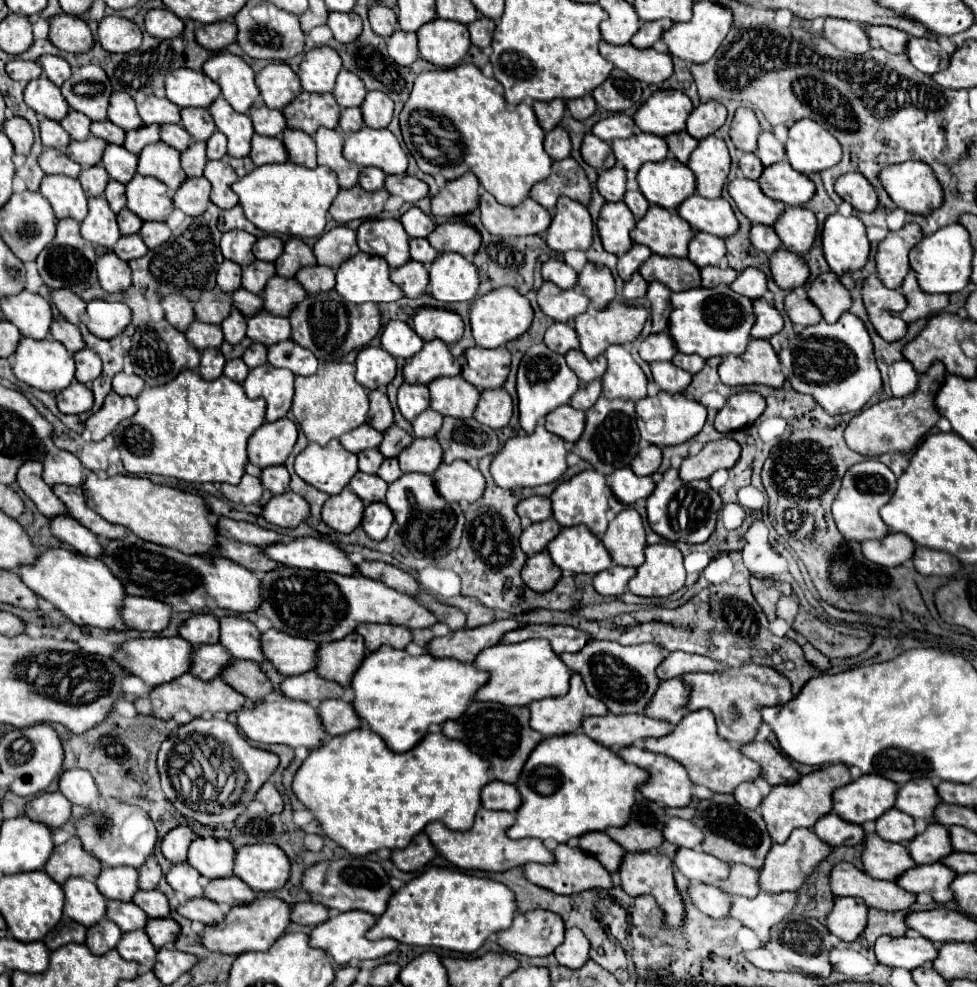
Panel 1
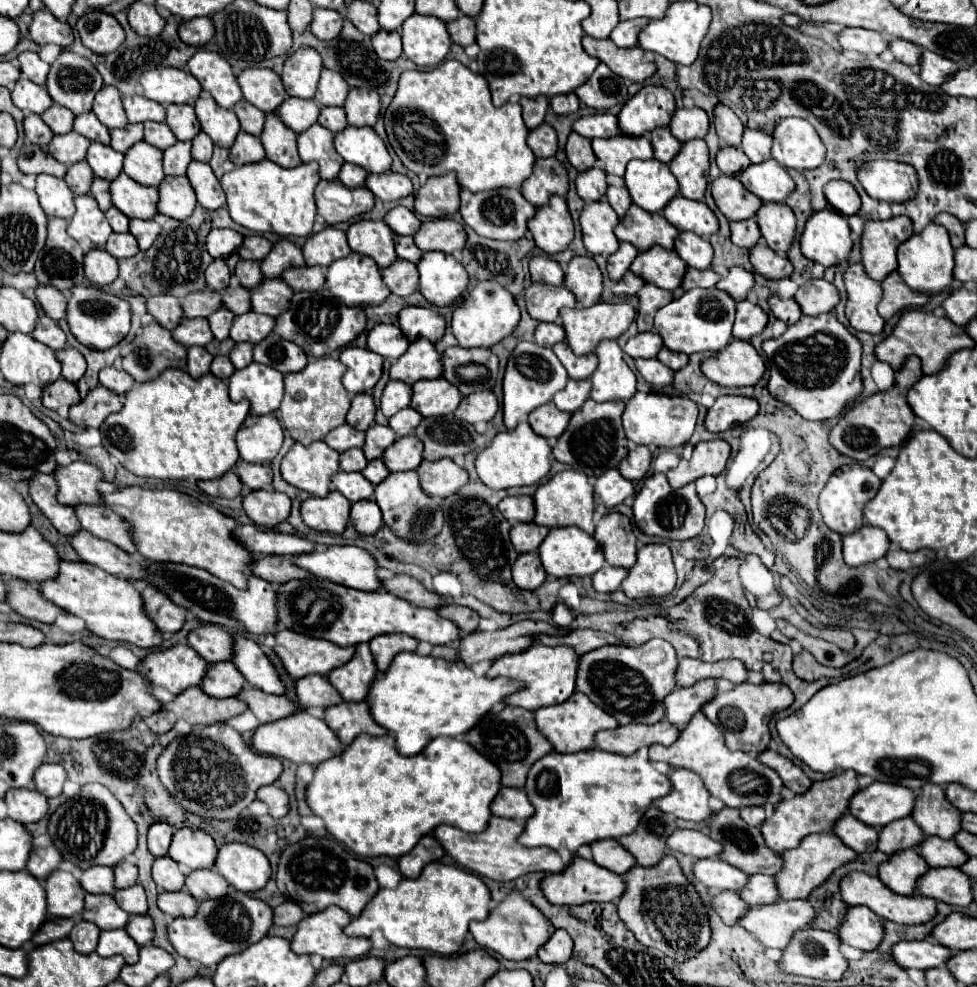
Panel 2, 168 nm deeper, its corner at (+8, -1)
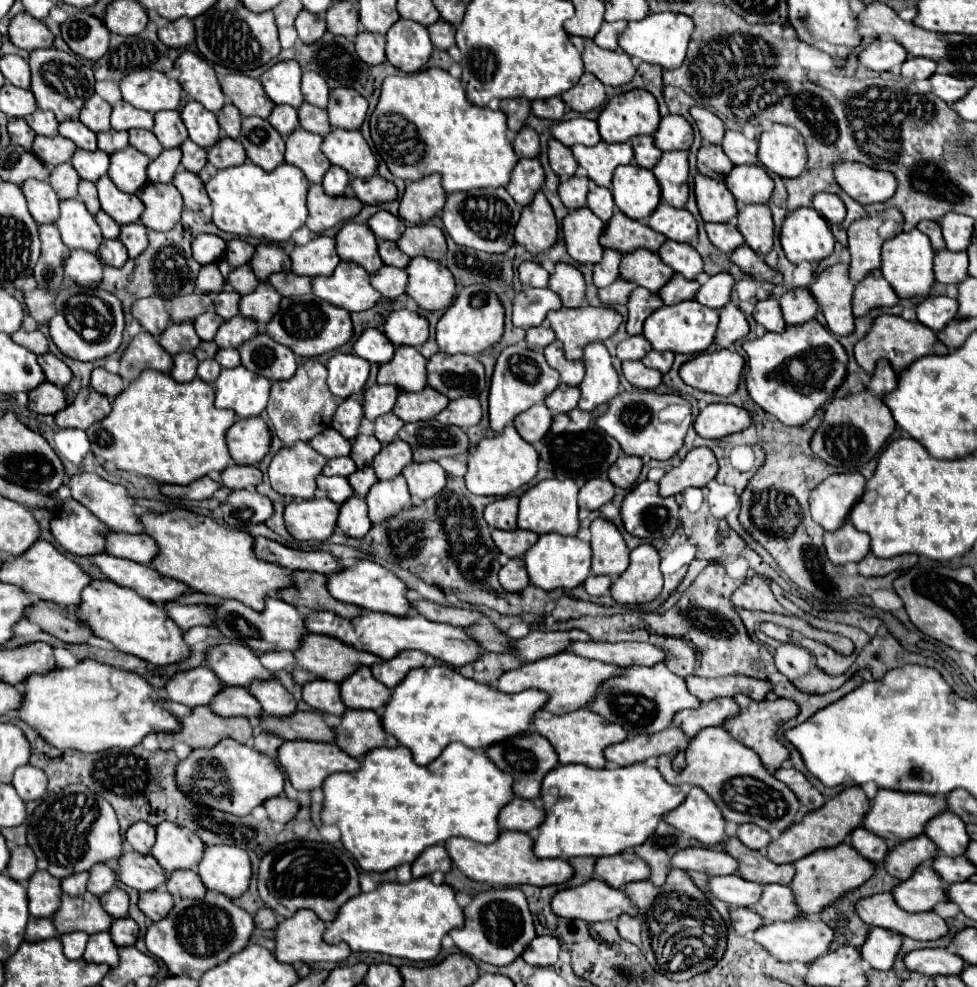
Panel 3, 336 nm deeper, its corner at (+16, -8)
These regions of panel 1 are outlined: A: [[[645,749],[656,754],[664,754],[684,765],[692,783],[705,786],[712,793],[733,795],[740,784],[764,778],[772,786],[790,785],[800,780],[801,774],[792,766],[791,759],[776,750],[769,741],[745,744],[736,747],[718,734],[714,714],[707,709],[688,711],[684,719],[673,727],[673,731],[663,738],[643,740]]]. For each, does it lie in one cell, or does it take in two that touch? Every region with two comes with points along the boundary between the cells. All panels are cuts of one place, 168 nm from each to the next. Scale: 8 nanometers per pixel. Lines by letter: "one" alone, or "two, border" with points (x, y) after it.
A: two, border (739, 747), (743, 753), (760, 765), (763, 777)

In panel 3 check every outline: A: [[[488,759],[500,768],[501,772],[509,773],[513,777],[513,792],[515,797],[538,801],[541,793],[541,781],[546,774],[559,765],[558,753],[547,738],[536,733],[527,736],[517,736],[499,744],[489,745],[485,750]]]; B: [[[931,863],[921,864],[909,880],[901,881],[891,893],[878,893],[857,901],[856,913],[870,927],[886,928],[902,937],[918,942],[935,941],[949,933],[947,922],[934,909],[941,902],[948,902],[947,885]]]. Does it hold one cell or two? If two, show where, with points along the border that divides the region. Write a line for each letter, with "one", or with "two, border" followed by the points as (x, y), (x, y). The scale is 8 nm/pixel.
A: one
B: two, border (892, 893), (895, 901), (908, 912), (933, 911)

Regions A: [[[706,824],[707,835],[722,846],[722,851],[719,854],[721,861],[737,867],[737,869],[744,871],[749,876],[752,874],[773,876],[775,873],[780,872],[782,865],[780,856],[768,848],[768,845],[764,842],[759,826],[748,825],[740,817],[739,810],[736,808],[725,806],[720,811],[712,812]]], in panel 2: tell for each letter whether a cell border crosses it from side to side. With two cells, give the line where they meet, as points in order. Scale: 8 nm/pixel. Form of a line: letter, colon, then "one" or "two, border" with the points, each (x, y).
A: one

